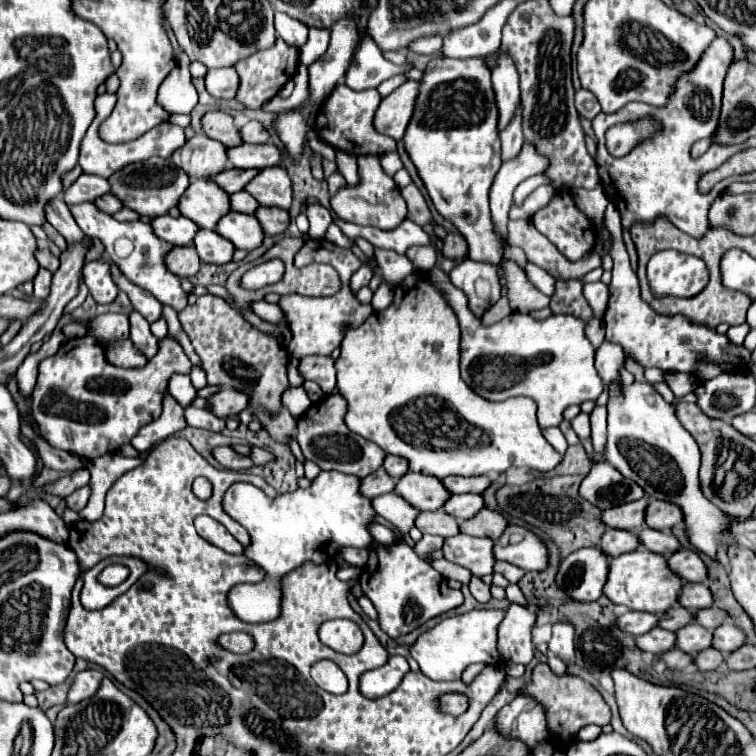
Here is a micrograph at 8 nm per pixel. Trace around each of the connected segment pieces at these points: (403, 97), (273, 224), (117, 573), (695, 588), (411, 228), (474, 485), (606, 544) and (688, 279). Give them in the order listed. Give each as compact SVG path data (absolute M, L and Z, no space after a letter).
M405 81L399 89L381 99L379 109L375 111L373 125L379 133L401 141L405 127L411 119L415 97L417 97L417 81Z
M259 207L255 217L261 221L261 229L265 235L279 235L289 225L289 213L279 207Z
M111 564L101 575L99 581L101 583L121 583L129 576L129 569L121 564Z
M683 581L683 589L679 595L679 605L683 605L685 609L691 609L691 613L711 607L713 599L711 599L711 591L705 583L687 583Z
M333 219L335 225L339 225L339 229L343 229L343 233L347 233L347 237L351 239L367 239L375 249L391 249L395 253L405 253L409 247L413 245L429 245L431 239L429 235L415 225L413 221L403 221L397 229L391 231L381 231L375 227L359 227L355 223L347 223L343 219Z
M449 475L443 479L443 485L447 485L449 493L481 493L489 487L489 477L457 477Z
M607 529L597 545L607 557L619 557L621 553L639 549L639 541L633 531L621 531L621 529Z
M661 251L651 257L647 265L647 279L655 295L691 297L705 289L709 272L699 257L679 251Z

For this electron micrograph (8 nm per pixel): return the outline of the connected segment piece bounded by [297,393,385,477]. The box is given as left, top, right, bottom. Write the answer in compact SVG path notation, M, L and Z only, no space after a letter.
M339 393L325 395L321 401L313 403L299 417L297 441L301 445L305 459L317 463L323 471L339 471L339 473L347 473L347 475L355 475L355 477L367 477L383 465L385 451L379 445L375 445L347 429L347 425L343 421L345 409L347 409L347 401Z

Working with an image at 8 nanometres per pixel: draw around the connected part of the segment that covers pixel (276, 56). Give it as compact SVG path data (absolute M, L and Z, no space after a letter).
M277 37L271 49L253 53L253 57L245 57L243 61L237 61L233 65L235 71L239 71L239 89L235 99L243 103L247 109L261 109L265 101L273 99L283 89L283 85L293 78L297 65L299 65L299 49L287 45L281 37Z

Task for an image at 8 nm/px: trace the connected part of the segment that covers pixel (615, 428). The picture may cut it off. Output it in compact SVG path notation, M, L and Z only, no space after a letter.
M633 383L629 387L623 385L621 391L611 387L607 409L607 449L603 459L641 485L647 495L679 505L689 543L709 559L719 559L721 549L735 545L731 541L731 525L743 519L723 513L703 497L699 485L699 447L679 423L673 405L663 401L649 383Z

